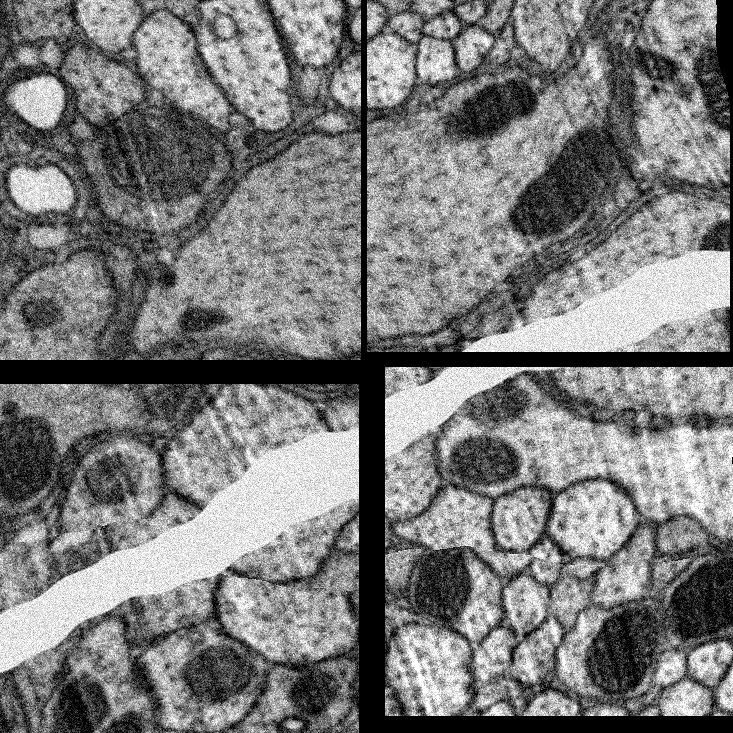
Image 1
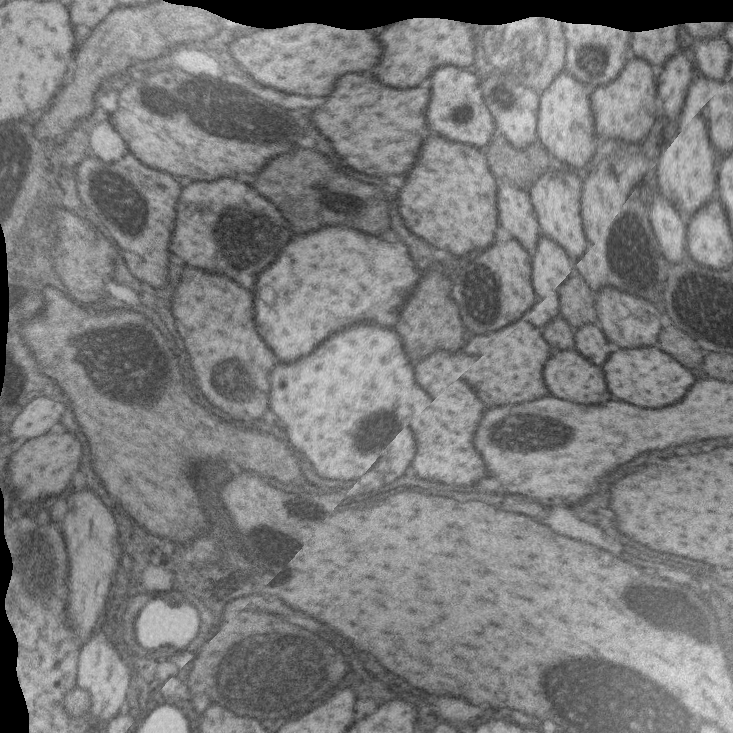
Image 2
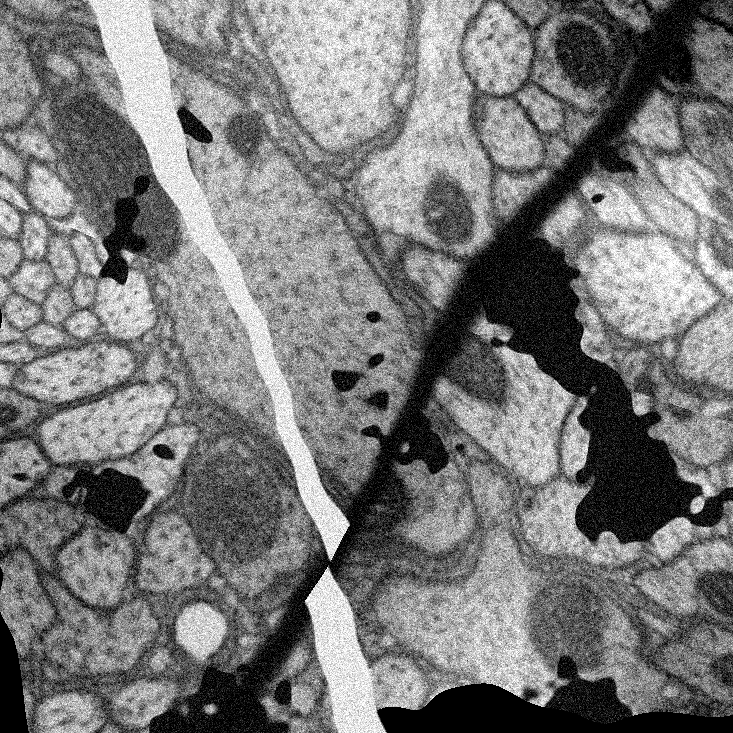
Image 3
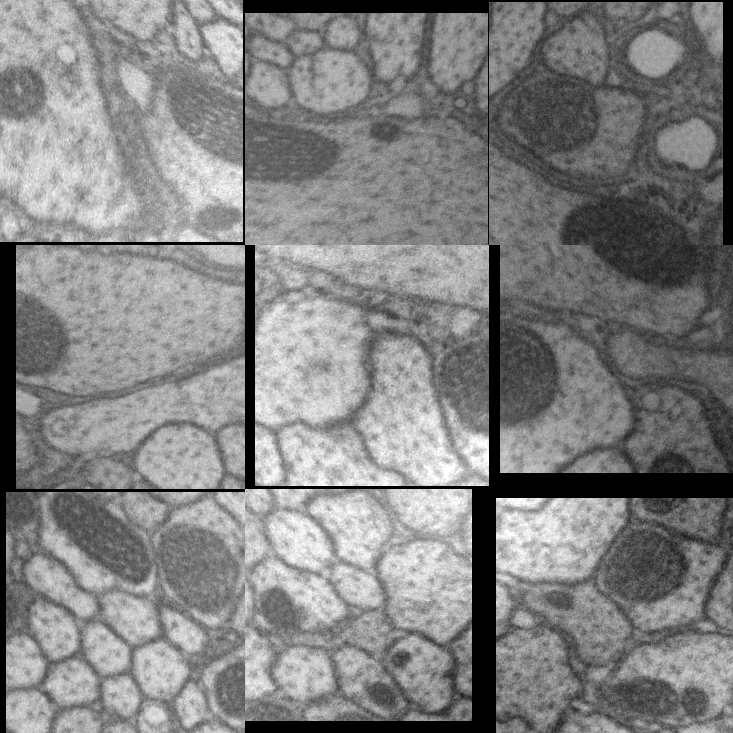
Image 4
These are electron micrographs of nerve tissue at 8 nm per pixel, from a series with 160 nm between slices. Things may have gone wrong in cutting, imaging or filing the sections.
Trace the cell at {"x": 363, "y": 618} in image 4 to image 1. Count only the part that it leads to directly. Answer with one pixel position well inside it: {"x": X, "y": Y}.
{"x": 505, "y": 688}

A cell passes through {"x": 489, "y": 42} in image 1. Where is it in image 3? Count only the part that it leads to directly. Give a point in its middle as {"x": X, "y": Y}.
{"x": 46, "y": 194}

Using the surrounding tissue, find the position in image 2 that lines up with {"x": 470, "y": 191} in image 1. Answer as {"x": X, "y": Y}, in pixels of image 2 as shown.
{"x": 608, "y": 642}

